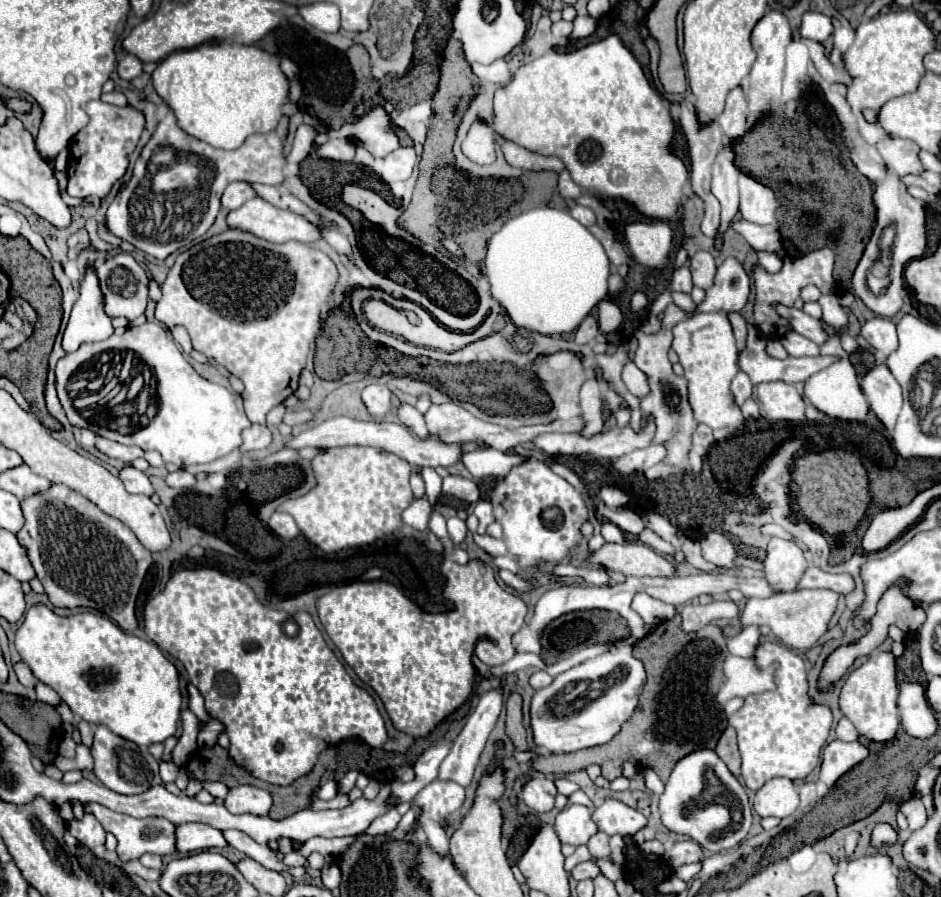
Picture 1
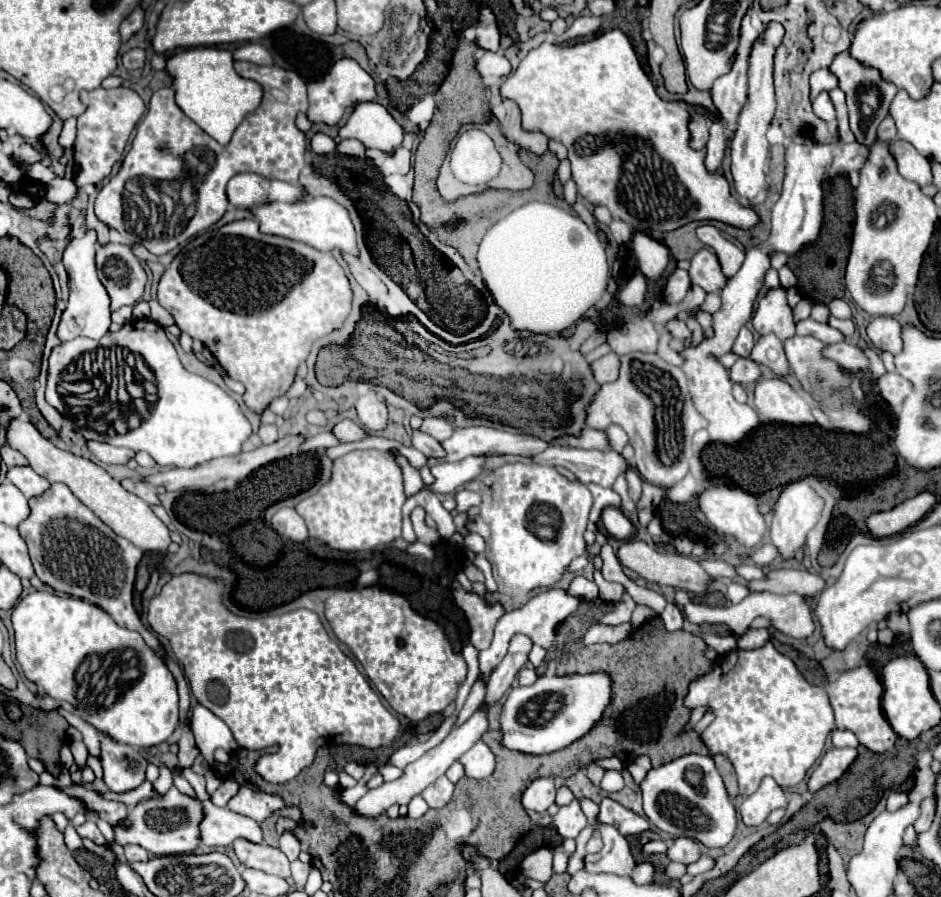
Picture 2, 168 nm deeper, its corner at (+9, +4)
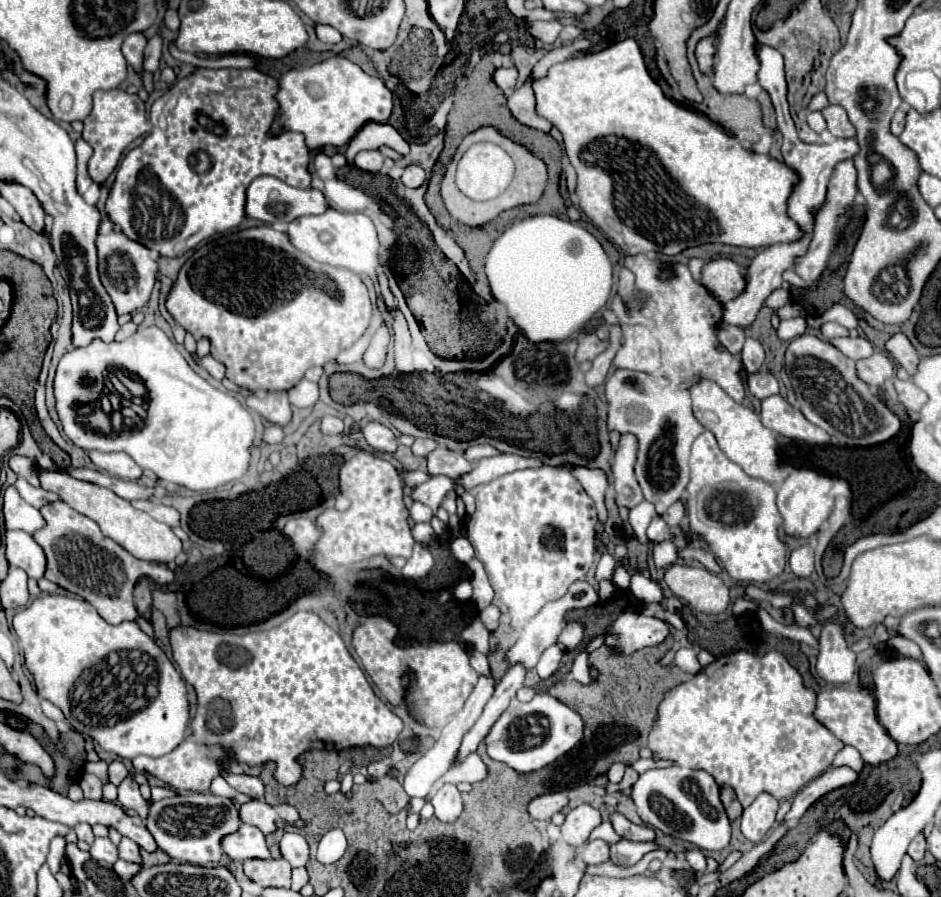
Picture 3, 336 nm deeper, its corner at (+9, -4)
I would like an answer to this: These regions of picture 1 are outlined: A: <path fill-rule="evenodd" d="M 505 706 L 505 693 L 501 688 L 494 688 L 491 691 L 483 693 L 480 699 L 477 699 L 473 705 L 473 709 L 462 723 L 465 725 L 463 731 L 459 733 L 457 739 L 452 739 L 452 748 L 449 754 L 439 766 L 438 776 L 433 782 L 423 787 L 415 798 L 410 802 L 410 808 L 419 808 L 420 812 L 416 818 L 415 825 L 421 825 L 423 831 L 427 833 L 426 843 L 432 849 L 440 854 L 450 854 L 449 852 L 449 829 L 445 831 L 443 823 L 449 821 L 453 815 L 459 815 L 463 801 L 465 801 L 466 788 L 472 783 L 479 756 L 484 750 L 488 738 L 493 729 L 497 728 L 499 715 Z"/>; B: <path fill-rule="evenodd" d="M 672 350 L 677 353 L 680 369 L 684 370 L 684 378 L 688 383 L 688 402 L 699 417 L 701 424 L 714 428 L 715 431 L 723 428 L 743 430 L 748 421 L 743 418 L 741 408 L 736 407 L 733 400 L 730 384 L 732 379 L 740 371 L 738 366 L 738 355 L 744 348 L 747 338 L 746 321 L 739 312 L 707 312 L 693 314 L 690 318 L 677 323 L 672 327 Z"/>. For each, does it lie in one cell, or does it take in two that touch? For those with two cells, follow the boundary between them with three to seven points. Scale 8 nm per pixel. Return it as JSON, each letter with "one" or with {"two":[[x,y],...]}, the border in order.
{"A":{"two":[[436,779],[452,780],[465,788]]},"B":{"two":[[728,312],[727,317],[732,329],[732,335],[739,350]]}}

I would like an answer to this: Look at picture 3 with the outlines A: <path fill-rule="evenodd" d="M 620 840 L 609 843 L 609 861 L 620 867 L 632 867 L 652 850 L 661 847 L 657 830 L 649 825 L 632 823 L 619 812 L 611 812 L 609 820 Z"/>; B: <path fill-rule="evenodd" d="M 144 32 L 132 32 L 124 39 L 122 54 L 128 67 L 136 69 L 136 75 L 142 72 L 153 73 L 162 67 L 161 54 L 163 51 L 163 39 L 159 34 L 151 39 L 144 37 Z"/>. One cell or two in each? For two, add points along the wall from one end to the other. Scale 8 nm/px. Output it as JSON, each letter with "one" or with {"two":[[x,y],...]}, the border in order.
{"A":{"two":[[621,838],[635,841],[656,841]]},"B":{"two":[[147,39],[142,51],[141,72]]}}

